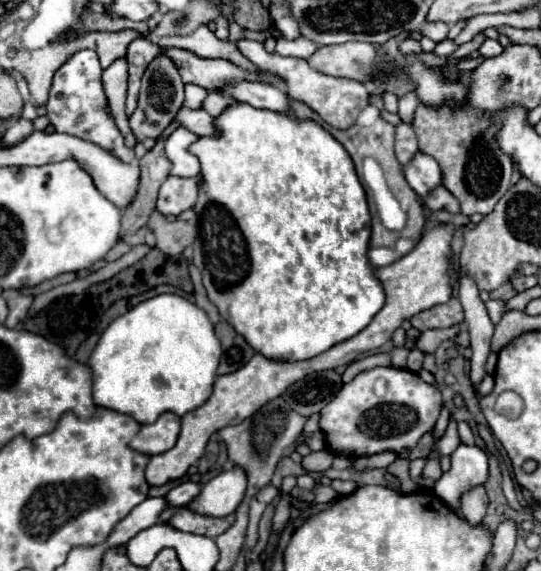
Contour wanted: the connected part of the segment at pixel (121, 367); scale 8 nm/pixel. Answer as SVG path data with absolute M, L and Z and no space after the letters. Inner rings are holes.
M163 293L163 295L157 295L153 299L147 299L147 301L141 301L139 305L135 305L133 309L129 309L127 313L123 313L121 317L117 317L107 329L105 333L101 335L97 347L93 349L91 357L89 357L89 365L93 369L93 399L99 407L105 407L105 409L113 409L117 413L123 413L123 415L131 415L135 421L139 423L153 423L157 421L157 417L165 411L173 411L175 415L183 415L183 413L189 413L193 409L197 409L199 405L203 405L207 401L207 397L211 395L213 391L213 381L215 381L215 375L217 375L217 365L219 365L219 359L221 359L221 341L219 337L215 335L215 329L213 329L213 323L209 321L207 313L203 309L199 309L195 303L187 301L185 297L179 297L179 295L173 295L173 293Z

